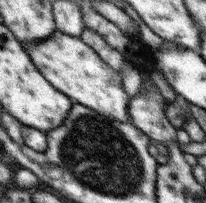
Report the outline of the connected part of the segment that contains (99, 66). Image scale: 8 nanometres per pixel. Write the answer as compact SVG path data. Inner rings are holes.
M56 30L44 40L24 44L24 48L30 54L38 72L41 72L52 86L56 86L56 90L70 96L73 103L83 104L122 122L131 122L127 109L131 99L124 90L122 74L102 61L94 49L86 45L80 37Z

